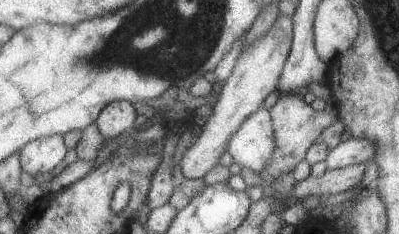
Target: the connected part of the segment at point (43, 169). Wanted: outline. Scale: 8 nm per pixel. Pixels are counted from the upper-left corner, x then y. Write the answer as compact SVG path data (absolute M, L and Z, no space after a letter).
M59 134L30 141L18 151L20 168L32 177L37 173L49 173L63 163L67 151Z

